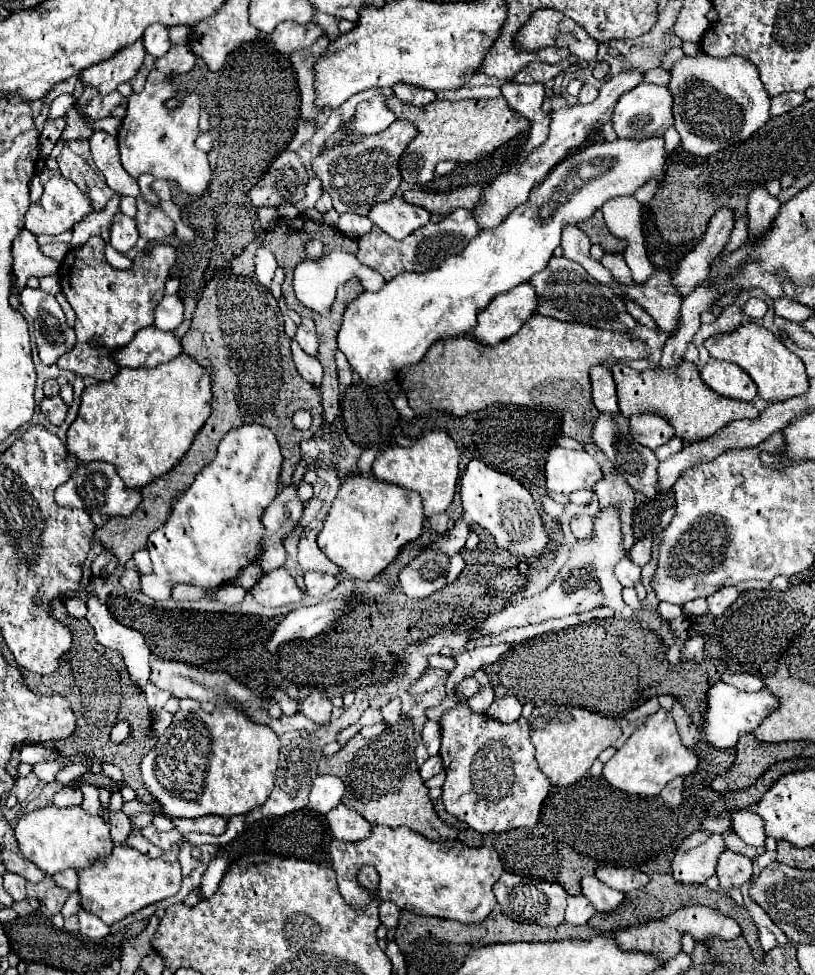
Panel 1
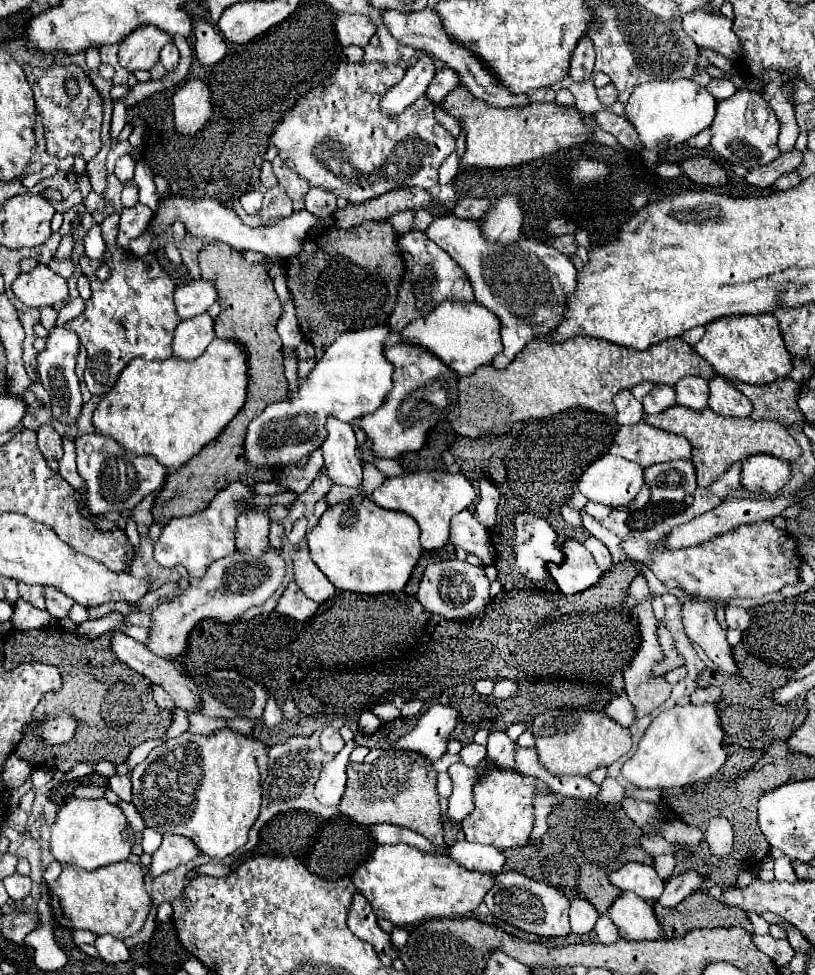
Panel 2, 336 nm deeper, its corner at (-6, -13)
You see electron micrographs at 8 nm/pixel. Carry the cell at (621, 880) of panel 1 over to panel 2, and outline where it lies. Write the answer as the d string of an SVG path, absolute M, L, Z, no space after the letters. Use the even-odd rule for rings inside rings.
M626 863L610 875L610 883L622 891L632 891L646 901L658 899L664 889L664 881L658 877L656 869L644 863Z

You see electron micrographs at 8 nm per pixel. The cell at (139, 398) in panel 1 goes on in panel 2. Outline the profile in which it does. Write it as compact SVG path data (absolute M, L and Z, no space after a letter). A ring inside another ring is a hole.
M214 339L204 355L196 361L176 361L174 357L170 357L164 361L148 363L144 359L134 359L120 373L112 391L108 391L98 403L92 423L96 427L96 433L116 439L124 449L136 455L156 457L156 461L168 473L172 473L186 465L196 453L200 453L200 449L208 445L244 405L248 385L246 371L246 353L242 345L224 339Z

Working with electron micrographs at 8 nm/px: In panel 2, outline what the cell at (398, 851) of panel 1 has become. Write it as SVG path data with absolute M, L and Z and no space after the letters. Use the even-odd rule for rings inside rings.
M406 843L378 847L352 875L356 889L370 901L376 917L384 917L394 925L434 917L464 917L478 909L494 879L492 873L468 871L456 865L448 855L430 855Z

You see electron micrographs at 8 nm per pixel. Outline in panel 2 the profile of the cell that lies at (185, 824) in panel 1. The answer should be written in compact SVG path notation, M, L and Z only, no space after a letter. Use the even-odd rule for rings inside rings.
M166 835L158 851L152 853L152 865L150 865L150 875L158 877L170 869L176 869L180 863L188 863L196 859L200 849L196 843L192 843L188 837L182 835Z

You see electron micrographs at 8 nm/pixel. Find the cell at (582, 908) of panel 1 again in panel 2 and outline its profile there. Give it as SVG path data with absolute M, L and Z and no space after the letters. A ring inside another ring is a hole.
M574 899L570 903L570 925L572 925L572 933L588 933L594 929L598 921L598 913L594 909L592 903L584 901L584 899Z

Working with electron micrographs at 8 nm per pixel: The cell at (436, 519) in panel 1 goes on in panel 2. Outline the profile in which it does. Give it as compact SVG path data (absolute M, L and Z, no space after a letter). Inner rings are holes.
M462 511L452 517L450 543L454 547L464 549L466 553L478 555L484 561L484 565L490 565L494 561L494 547L490 543L488 531L468 511Z

